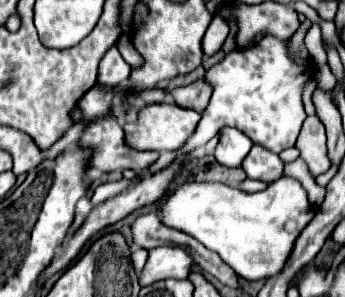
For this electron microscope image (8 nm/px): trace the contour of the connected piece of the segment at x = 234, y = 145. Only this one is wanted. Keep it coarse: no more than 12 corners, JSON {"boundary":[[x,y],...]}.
{"boundary":[[237,128],[219,132],[215,158],[219,164],[241,166],[253,142]]}

